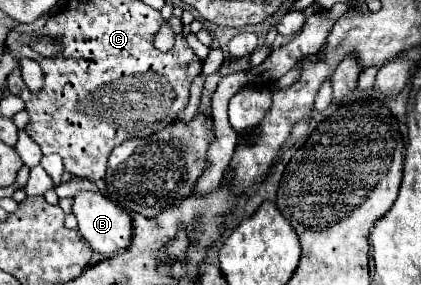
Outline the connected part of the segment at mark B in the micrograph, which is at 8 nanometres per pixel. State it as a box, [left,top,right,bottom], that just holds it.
[73,192,133,254]

